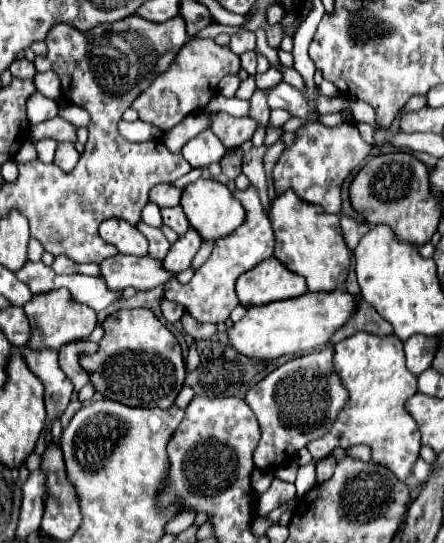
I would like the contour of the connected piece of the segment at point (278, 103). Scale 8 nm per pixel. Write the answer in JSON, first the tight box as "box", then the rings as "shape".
{"box":[265,82,317,120],"shape":[[[281,82],[281,84],[273,86],[273,88],[265,88],[265,94],[267,94],[269,108],[283,108],[283,110],[289,110],[297,118],[317,120],[317,114],[311,114],[303,94],[297,88],[289,86],[287,82]]]}

